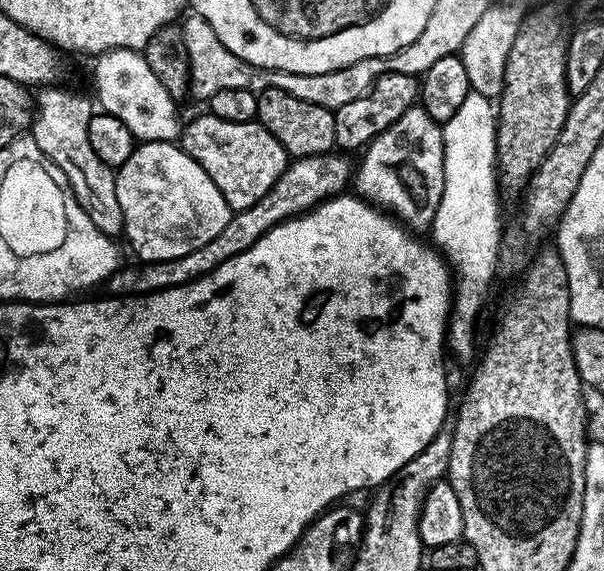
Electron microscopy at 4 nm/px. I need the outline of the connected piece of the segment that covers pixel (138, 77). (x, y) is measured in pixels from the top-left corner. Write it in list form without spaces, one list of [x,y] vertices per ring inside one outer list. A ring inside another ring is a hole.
[[[119,47],[118,49],[114,49],[113,51],[105,51],[104,54],[95,56],[94,62],[96,63],[92,67],[92,79],[96,82],[96,95],[95,98],[98,100],[100,98],[100,103],[102,106],[103,114],[112,115],[118,121],[122,121],[122,125],[126,125],[126,129],[130,129],[130,133],[132,134],[133,140],[143,141],[146,143],[170,143],[176,140],[179,140],[180,133],[182,130],[182,118],[180,119],[180,115],[176,112],[176,107],[178,107],[177,100],[174,100],[170,97],[170,93],[166,93],[166,88],[162,85],[162,81],[158,81],[158,77],[154,77],[154,73],[150,69],[150,65],[146,65],[146,61],[144,60],[143,54],[140,51],[131,51],[130,49],[126,49],[125,47]]]

